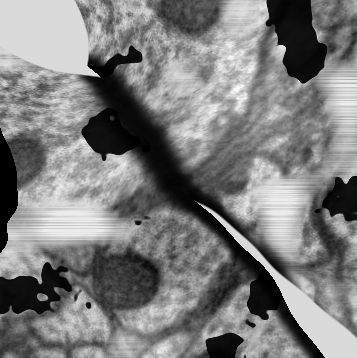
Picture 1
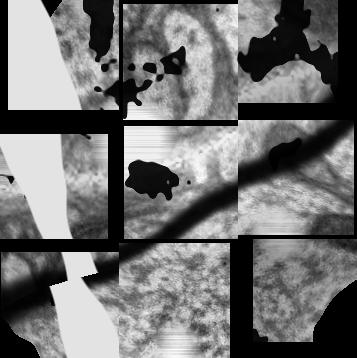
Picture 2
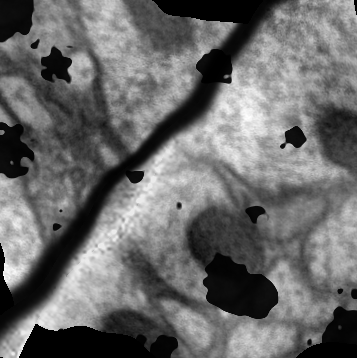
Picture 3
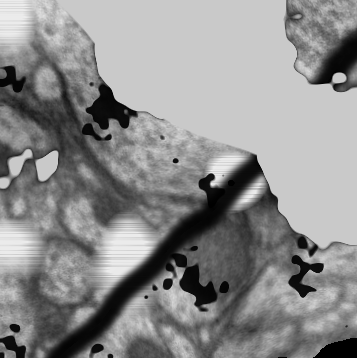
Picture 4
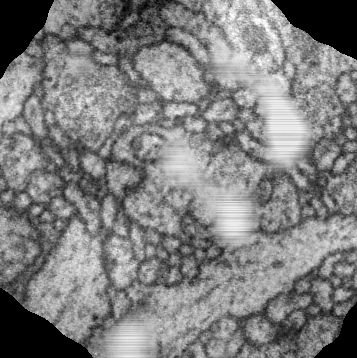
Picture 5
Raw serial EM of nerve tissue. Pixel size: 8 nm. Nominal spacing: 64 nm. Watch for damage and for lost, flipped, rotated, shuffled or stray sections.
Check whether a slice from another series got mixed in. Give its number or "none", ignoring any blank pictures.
5

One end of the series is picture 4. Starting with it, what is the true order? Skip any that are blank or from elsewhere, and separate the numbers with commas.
4, 3, 2, 1

